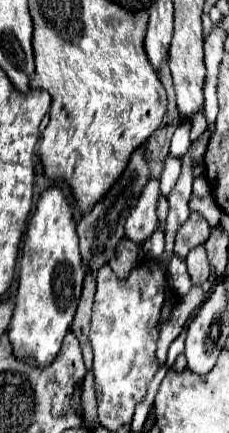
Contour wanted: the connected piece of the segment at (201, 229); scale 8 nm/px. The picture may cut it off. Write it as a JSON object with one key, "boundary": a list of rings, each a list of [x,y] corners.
{"boundary":[[[190,216],[186,220],[186,224],[182,224],[180,230],[178,230],[174,252],[184,258],[188,254],[188,250],[192,250],[194,246],[206,242],[208,234],[210,234],[210,226],[204,220],[204,216]]]}

